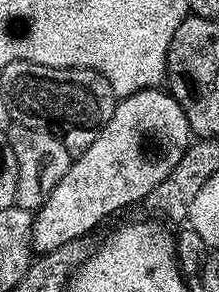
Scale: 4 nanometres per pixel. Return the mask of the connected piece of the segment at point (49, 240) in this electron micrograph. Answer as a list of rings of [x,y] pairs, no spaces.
[[[149,87],[145,91],[140,91],[134,95],[124,96],[118,102],[117,107],[113,110],[111,121],[107,121],[107,125],[99,133],[99,137],[95,137],[95,141],[91,141],[91,145],[86,151],[81,152],[70,162],[67,173],[63,177],[63,181],[59,181],[59,185],[55,185],[55,189],[51,193],[51,197],[47,199],[45,204],[41,206],[40,211],[36,212],[33,217],[33,250],[37,253],[46,251],[54,251],[63,245],[67,245],[73,239],[80,239],[88,236],[88,231],[93,231],[108,215],[113,215],[116,211],[121,211],[124,207],[129,207],[132,203],[140,204],[148,195],[167,178],[175,169],[175,165],[179,165],[179,161],[184,157],[185,151],[191,142],[191,132],[189,122],[187,121],[187,113],[183,113],[183,109],[179,105],[179,101],[175,101],[175,97],[169,94],[168,90]]]

